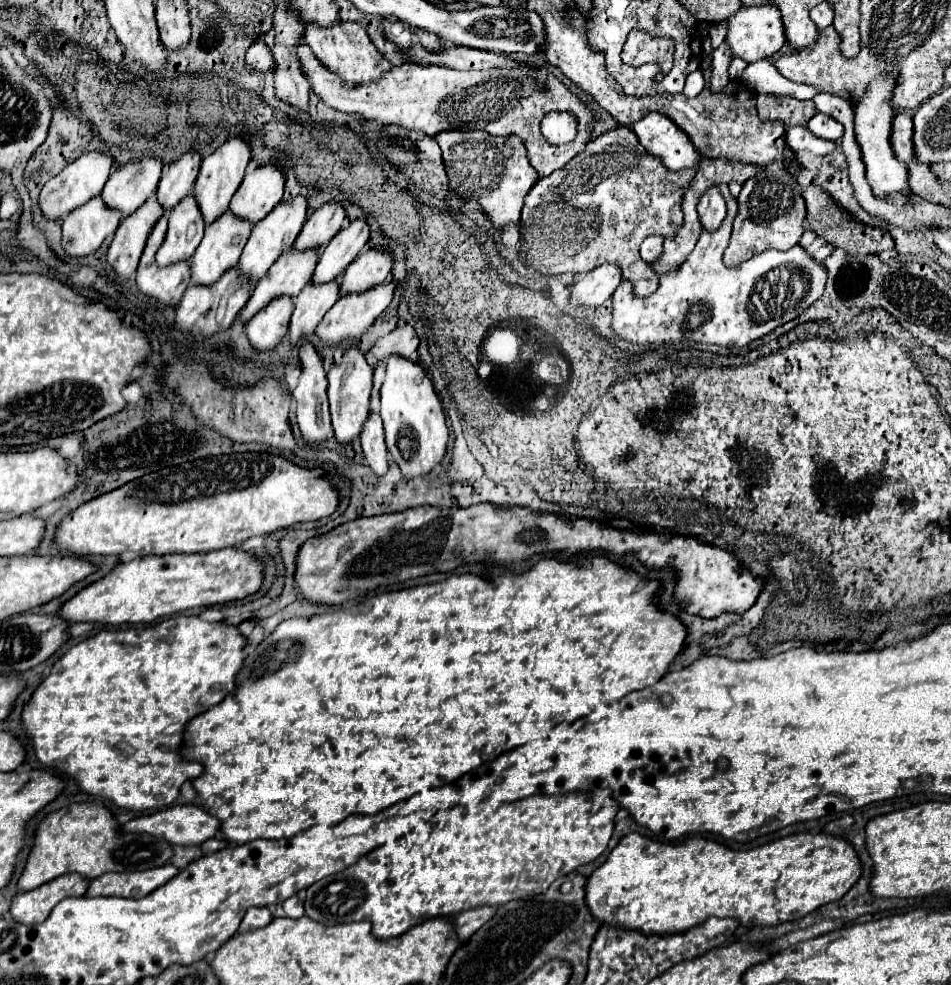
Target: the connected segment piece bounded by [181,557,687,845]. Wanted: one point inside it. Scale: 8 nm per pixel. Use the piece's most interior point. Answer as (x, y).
(409, 696)

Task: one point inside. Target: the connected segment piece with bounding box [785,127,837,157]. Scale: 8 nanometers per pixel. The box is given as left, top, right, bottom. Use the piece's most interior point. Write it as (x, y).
(798, 138)

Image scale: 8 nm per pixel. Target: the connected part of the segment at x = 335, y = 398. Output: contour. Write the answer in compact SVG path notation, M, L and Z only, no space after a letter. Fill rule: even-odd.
M351 347L343 355L341 365L331 367L331 371L327 373L327 381L329 381L327 393L331 403L331 421L333 421L335 439L339 443L351 443L361 435L363 425L369 417L369 391L373 385L373 367L369 367L365 355L359 349Z

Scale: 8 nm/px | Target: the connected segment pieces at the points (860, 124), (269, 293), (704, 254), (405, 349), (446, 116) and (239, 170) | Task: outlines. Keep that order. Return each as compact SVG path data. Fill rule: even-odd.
M893 73L879 77L873 81L867 89L867 95L863 101L855 107L855 135L857 141L863 149L863 163L867 169L867 181L873 187L875 197L887 197L893 193L903 193L909 191L909 175L907 175L907 165L897 161L893 155L893 149L889 145L889 133L891 133L891 119L893 119L893 109L889 105L889 91L893 87Z
M303 251L303 253L283 253L279 261L271 267L271 271L255 285L247 305L241 309L239 319L247 323L255 313L259 313L265 305L269 305L275 297L291 297L295 299L303 285L309 283L313 269L317 263L317 251Z
M719 183L719 187L727 201L723 225L717 231L703 231L687 261L675 273L663 275L653 295L645 299L633 297L629 281L623 281L613 293L611 331L617 341L663 345L695 339L721 347L745 347L751 341L765 337L775 327L799 317L821 297L827 279L825 267L813 261L799 245L787 251L765 251L745 261L741 267L727 269L723 265L723 251L729 243L731 225L737 215L737 199L731 197L725 183ZM759 279L763 281L763 291L761 297L755 295L755 303L751 303Z
M401 325L395 331L391 331L389 335L381 337L375 347L371 349L371 353L375 355L377 361L385 361L391 355L399 355L399 357L411 357L411 353L417 349L419 345L419 337L413 331L413 327L409 325Z
M299 45L295 51L299 53L299 61L303 61L303 71L311 81L311 89L329 107L343 113L363 115L365 119L375 119L383 125L401 125L429 137L455 129L479 129L497 137L517 135L525 143L527 159L537 171L539 179L551 175L557 169L563 169L591 141L595 111L545 67L523 65L489 71L453 71L437 65L403 63L393 67L375 83L347 87L343 81L339 81L339 77L321 65L321 61L311 53L307 45ZM553 109L571 111L579 119L577 137L569 145L549 145L539 131L543 115Z
M235 137L235 139L225 141L213 155L203 159L201 169L199 169L199 177L195 181L193 197L195 197L197 205L199 205L199 211L203 215L205 225L211 225L211 221L221 217L229 209L229 201L231 201L235 189L239 187L239 183L243 179L243 173L245 173L245 167L249 163L249 157L251 157L251 153L249 153L247 143L241 137Z

